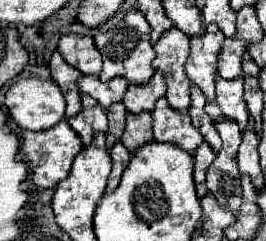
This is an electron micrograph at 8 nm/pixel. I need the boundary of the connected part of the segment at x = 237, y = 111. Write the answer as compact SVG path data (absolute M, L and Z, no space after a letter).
M222 77L216 79L216 99L206 105L206 111L214 123L220 119L232 119L244 131L248 123L248 109L242 97L244 95L242 85L244 85L242 79L234 81L226 81Z

